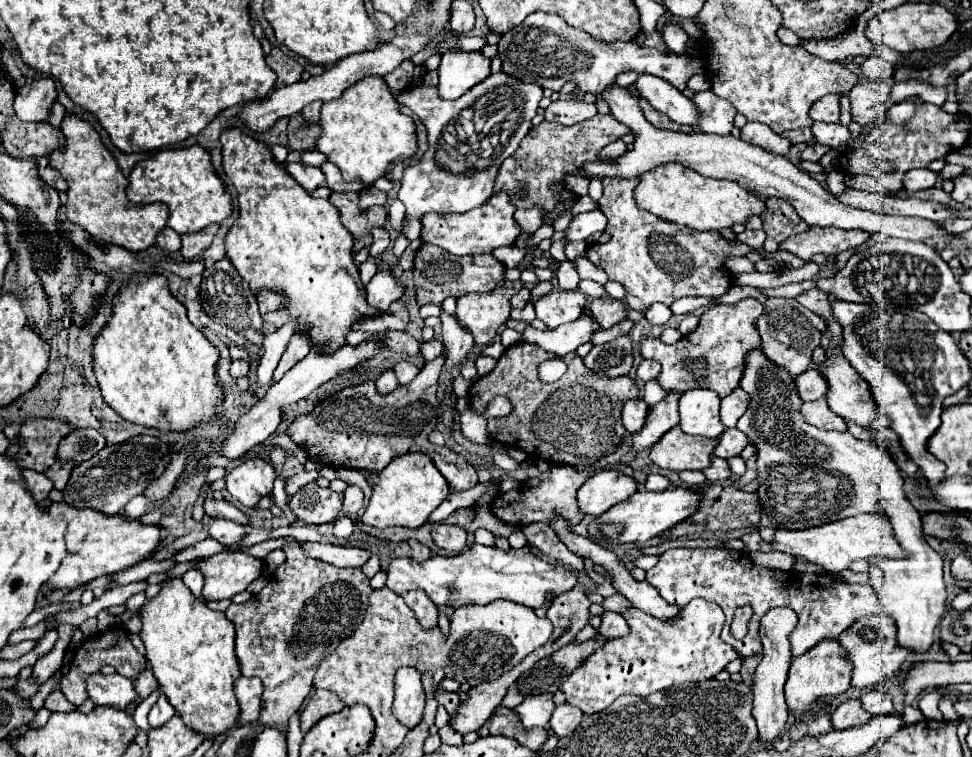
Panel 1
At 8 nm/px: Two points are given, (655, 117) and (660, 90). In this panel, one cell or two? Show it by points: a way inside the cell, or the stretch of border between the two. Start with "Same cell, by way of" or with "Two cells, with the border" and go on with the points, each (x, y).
Two cells, with the border (638, 97), (646, 98), (646, 101), (649, 101), (649, 104), (655, 110), (666, 114), (670, 121), (692, 126), (696, 129)

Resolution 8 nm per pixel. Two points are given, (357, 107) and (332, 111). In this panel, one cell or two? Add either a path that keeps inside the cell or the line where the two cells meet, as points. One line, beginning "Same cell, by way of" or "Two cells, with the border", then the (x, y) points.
Same cell, by way of (344, 107)

